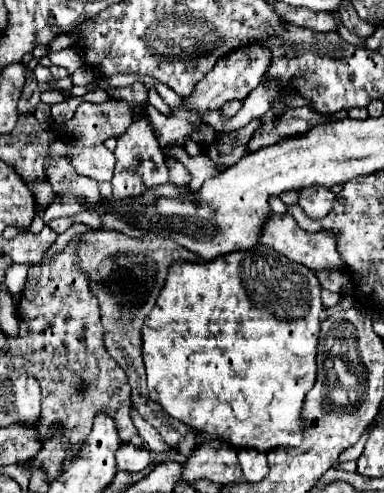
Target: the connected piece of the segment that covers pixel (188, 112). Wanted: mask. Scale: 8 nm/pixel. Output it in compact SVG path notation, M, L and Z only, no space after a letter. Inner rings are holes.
M249 43L249 47L247 45L239 47L239 49L231 51L229 55L221 57L215 63L215 67L197 83L193 93L189 97L181 99L181 105L177 109L173 109L171 115L163 115L155 107L149 105L149 117L153 121L155 131L159 133L161 151L169 157L169 151L173 147L185 147L185 141L189 141L191 135L201 129L203 113L221 109L231 99L241 99L243 101L263 81L269 65L271 65L271 51L265 45L259 45L259 43L251 45Z

